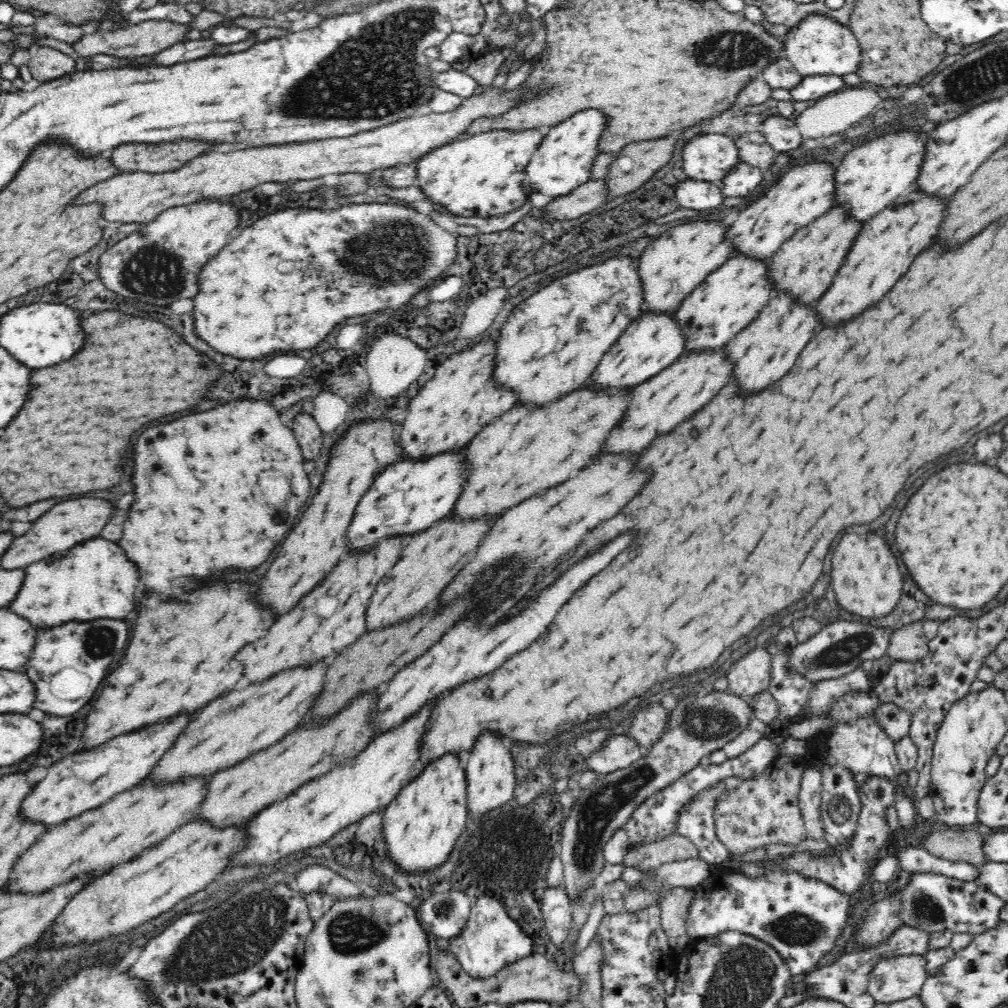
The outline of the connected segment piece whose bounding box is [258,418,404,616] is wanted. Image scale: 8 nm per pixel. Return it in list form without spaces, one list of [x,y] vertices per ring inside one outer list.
[[[361,420],[348,427],[342,436],[335,440],[329,452],[329,461],[324,472],[324,480],[314,494],[312,502],[302,512],[298,524],[286,536],[278,556],[274,558],[270,570],[266,572],[260,586],[260,602],[270,606],[280,616],[288,612],[304,594],[308,594],[320,580],[328,576],[332,566],[346,554],[346,534],[354,516],[358,500],[370,490],[374,474],[382,472],[378,466],[392,464],[402,456],[402,446],[394,436],[398,424],[380,420]]]

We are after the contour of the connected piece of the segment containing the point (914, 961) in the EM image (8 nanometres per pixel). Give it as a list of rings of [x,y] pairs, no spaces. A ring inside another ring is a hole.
[[[894,955],[880,959],[870,972],[867,989],[876,1002],[884,1004],[918,997],[925,980],[929,977],[926,971],[926,959],[921,955]]]

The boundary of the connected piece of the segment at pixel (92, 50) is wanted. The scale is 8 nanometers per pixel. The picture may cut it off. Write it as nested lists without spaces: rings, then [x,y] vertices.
[[[148,20],[135,25],[116,29],[106,30],[87,30],[82,34],[80,40],[72,44],[76,56],[93,57],[96,54],[108,54],[118,58],[133,58],[138,56],[148,56],[162,52],[165,48],[176,44],[178,41],[184,41],[185,34],[191,30],[186,24],[176,24],[169,20]]]

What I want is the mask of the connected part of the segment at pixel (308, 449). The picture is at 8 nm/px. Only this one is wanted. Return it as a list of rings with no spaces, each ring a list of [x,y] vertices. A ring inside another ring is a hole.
[[[304,412],[296,414],[291,429],[304,455],[304,460],[316,460],[321,453],[324,435],[314,417]]]

